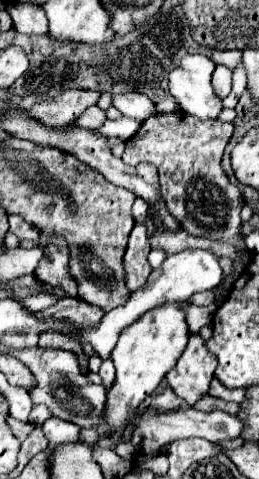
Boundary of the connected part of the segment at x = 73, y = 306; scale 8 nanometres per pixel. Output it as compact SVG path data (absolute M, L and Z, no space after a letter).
M67 296L65 300L59 300L55 306L34 314L38 318L47 320L44 328L45 332L57 328L55 326L57 318L69 318L69 320L73 320L79 326L93 326L93 324L97 324L103 318L105 312L101 312L101 308L97 308L95 304L89 304L89 302L85 302L85 300L77 298L77 296L75 298Z

